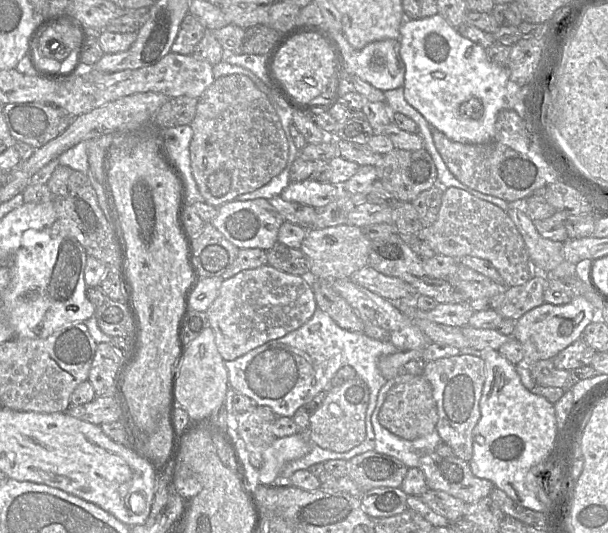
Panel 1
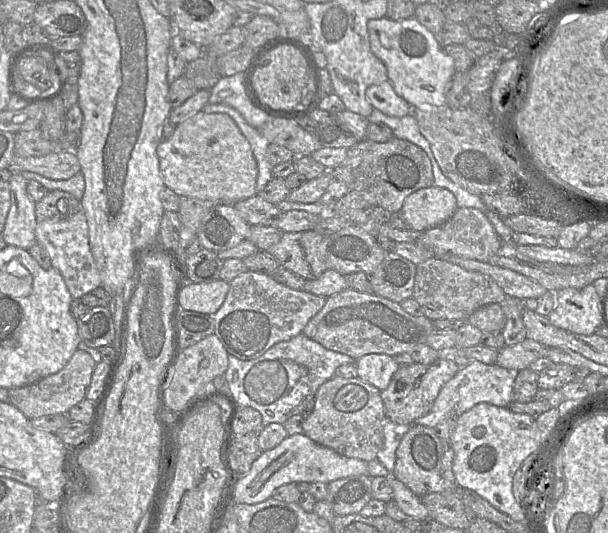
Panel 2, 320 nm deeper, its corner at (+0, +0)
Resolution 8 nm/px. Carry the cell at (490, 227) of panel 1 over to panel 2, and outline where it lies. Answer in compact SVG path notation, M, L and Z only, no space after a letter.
M458 208L445 223L424 231L417 242L396 242L392 252L415 265L441 254L455 254L468 259L488 262L501 245L501 238L483 212L476 208Z

